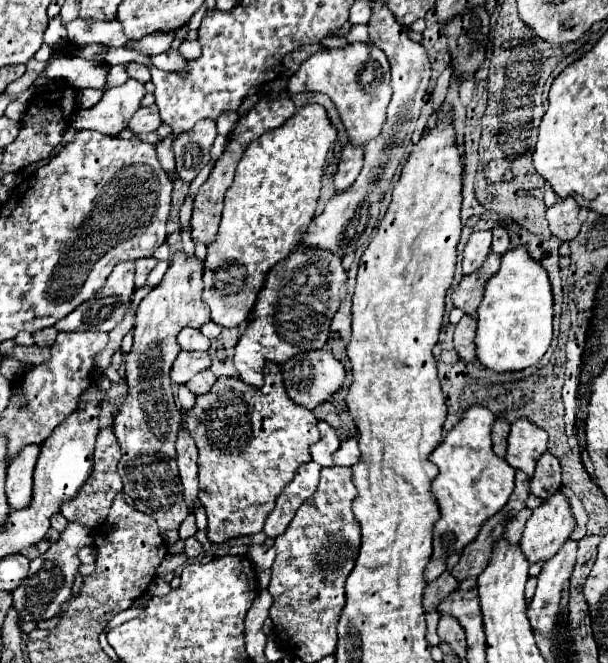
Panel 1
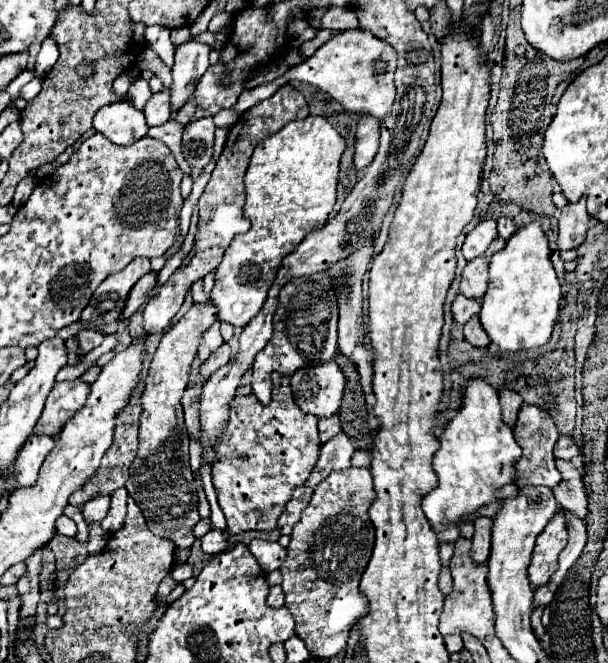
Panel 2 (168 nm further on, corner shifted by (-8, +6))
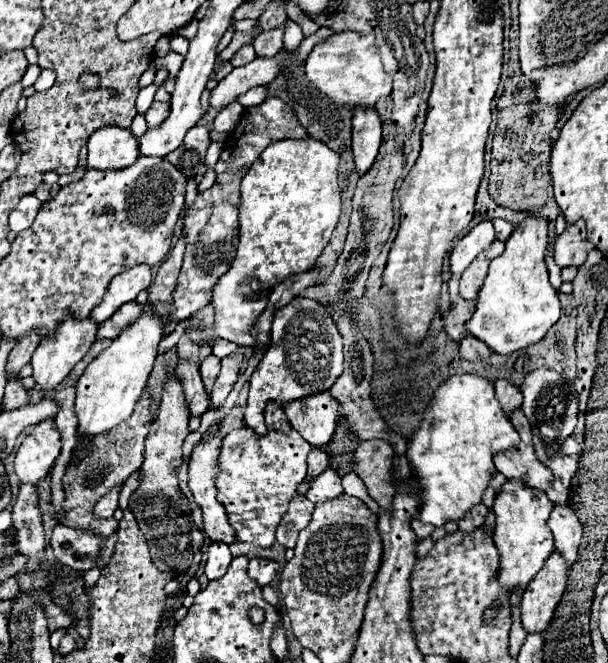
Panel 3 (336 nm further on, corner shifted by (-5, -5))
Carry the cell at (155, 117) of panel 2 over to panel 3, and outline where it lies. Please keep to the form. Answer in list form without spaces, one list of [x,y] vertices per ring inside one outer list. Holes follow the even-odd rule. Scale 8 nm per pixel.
[[[153,102],[153,106],[149,108],[149,112],[145,114],[145,120],[149,124],[149,128],[159,126],[167,116],[169,116],[169,102]]]

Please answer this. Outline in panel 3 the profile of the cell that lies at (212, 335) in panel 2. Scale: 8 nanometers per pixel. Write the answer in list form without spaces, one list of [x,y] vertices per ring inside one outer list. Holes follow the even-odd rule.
[[[207,356],[203,362],[201,362],[201,378],[203,378],[203,384],[205,384],[205,390],[209,392],[211,396],[211,390],[213,390],[213,384],[215,384],[215,378],[219,376],[219,370],[221,370],[221,360],[217,356]]]

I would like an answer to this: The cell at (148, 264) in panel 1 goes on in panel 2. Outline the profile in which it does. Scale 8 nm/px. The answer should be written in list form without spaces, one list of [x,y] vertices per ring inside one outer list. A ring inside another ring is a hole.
[[[148,271],[144,277],[140,277],[140,281],[132,287],[132,293],[128,295],[128,305],[124,307],[124,317],[130,317],[148,301],[148,295],[150,295],[152,287],[156,285],[156,277],[158,277],[158,273],[154,273],[154,271]]]

